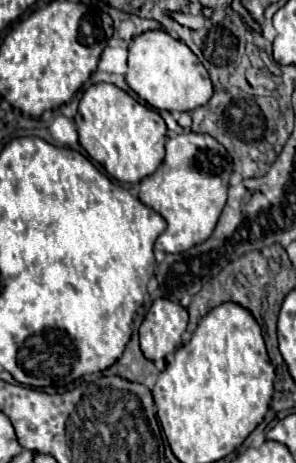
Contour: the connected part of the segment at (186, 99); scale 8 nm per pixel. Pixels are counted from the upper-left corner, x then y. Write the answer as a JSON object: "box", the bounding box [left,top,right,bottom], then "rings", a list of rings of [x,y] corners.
{"box":[128,30,212,112],"rings":[[[148,30],[128,46],[128,86],[150,106],[168,112],[188,112],[212,98],[212,82],[198,56],[164,30]]]}

